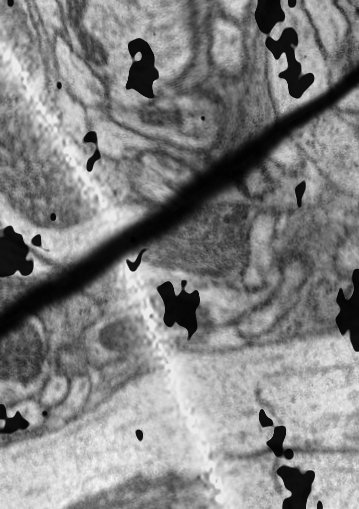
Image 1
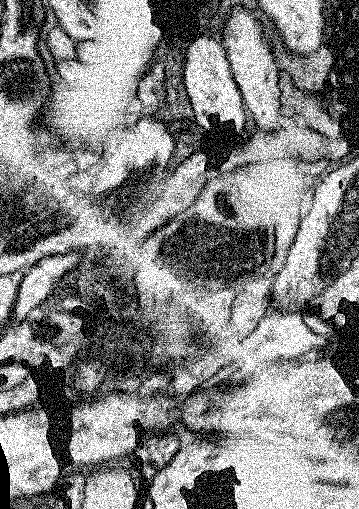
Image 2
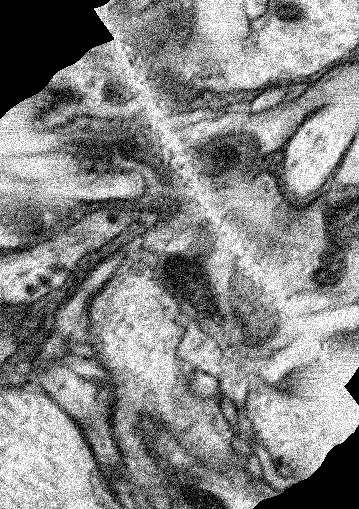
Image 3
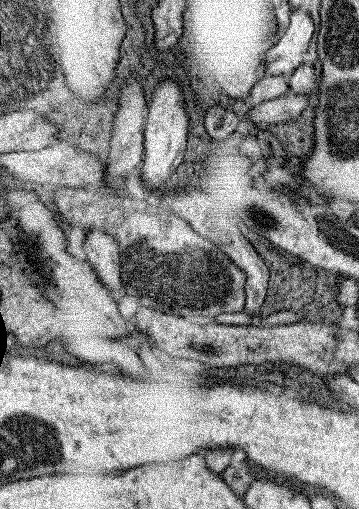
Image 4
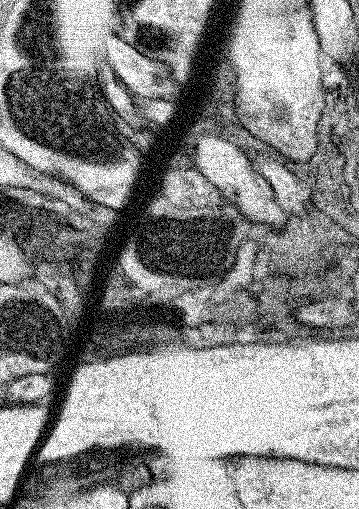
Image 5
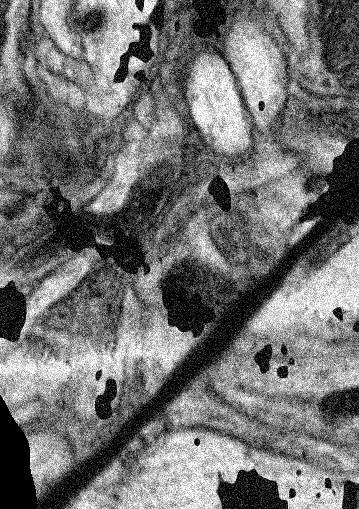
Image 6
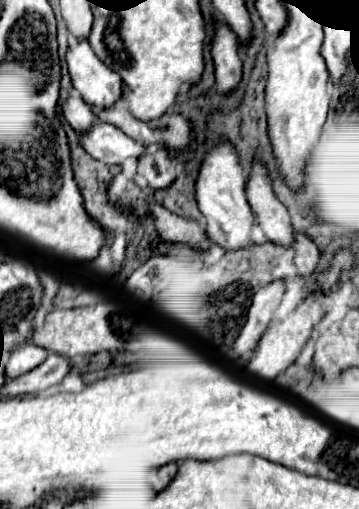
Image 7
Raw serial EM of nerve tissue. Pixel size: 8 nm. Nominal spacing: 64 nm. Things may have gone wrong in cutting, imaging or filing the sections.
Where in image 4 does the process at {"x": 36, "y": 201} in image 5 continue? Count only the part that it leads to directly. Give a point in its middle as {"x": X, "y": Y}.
{"x": 340, "y": 208}

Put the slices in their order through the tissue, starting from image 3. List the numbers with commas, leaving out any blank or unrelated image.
3, 6, 2, 4, 7, 1, 5

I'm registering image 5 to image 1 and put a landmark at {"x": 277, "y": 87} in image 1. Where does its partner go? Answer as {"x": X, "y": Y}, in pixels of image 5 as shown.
{"x": 244, "y": 65}

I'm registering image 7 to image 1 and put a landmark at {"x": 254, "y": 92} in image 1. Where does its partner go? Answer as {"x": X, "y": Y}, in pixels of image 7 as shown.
{"x": 245, "y": 130}

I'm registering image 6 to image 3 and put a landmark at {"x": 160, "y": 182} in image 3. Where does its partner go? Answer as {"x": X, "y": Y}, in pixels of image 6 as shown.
{"x": 108, "y": 237}

